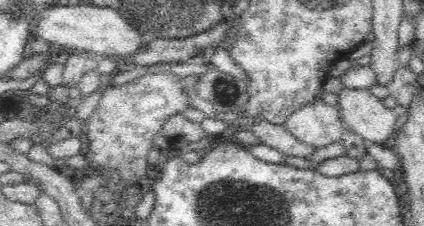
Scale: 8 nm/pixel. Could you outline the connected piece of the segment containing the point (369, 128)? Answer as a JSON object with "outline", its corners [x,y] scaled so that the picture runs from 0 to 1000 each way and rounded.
{"outline":[[[802,398],[802,504],[807,549],[858,611],[863,637],[910,637],[915,611],[939,602],[948,558],[943,513],[910,478],[906,442],[892,442],[868,398]]]}

